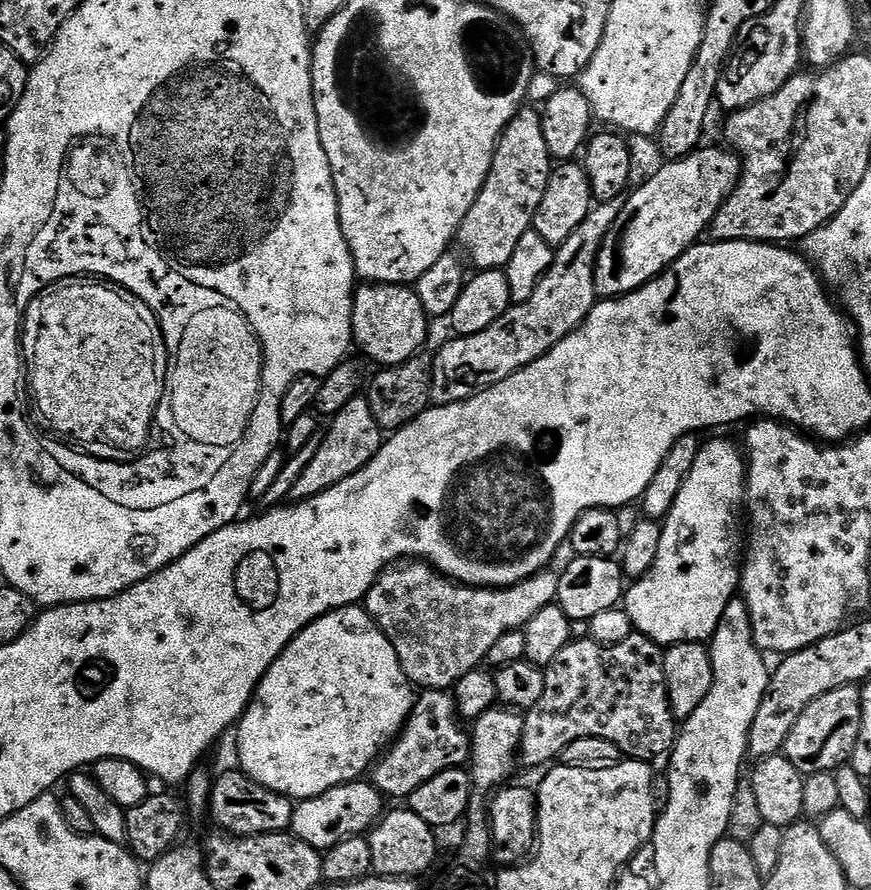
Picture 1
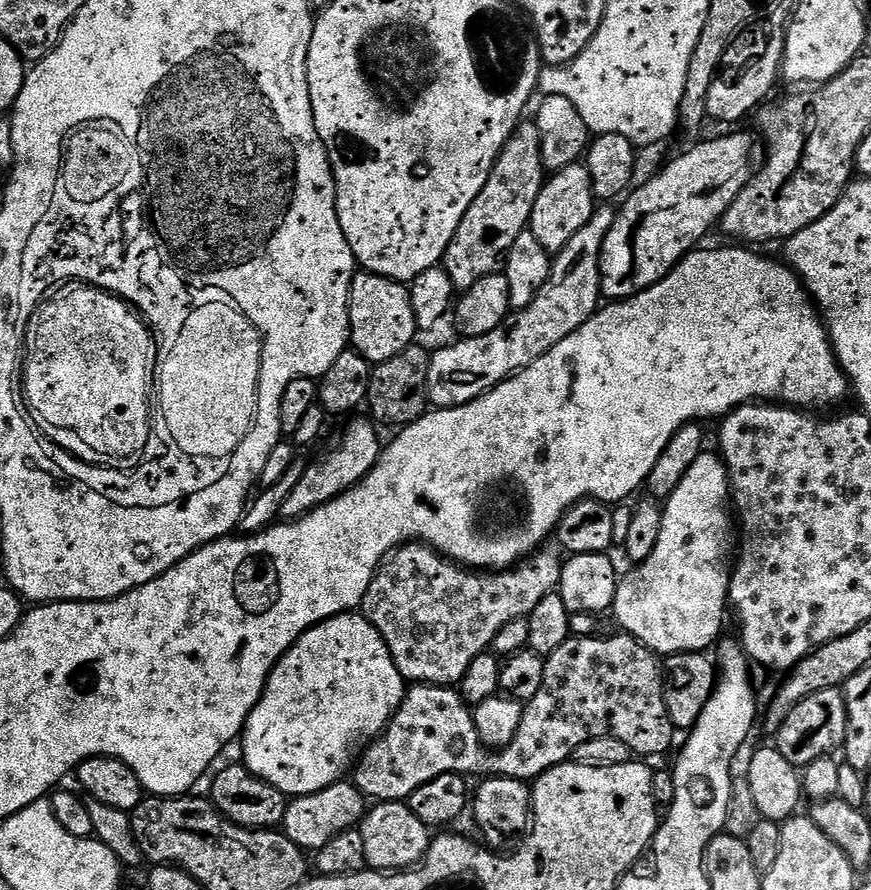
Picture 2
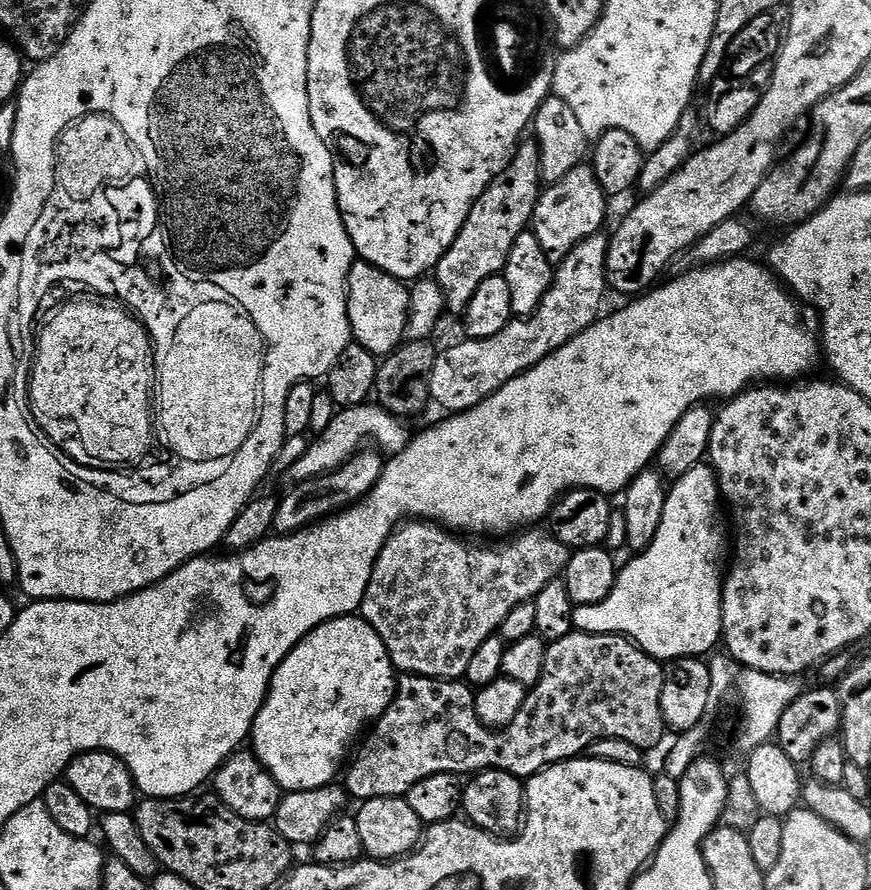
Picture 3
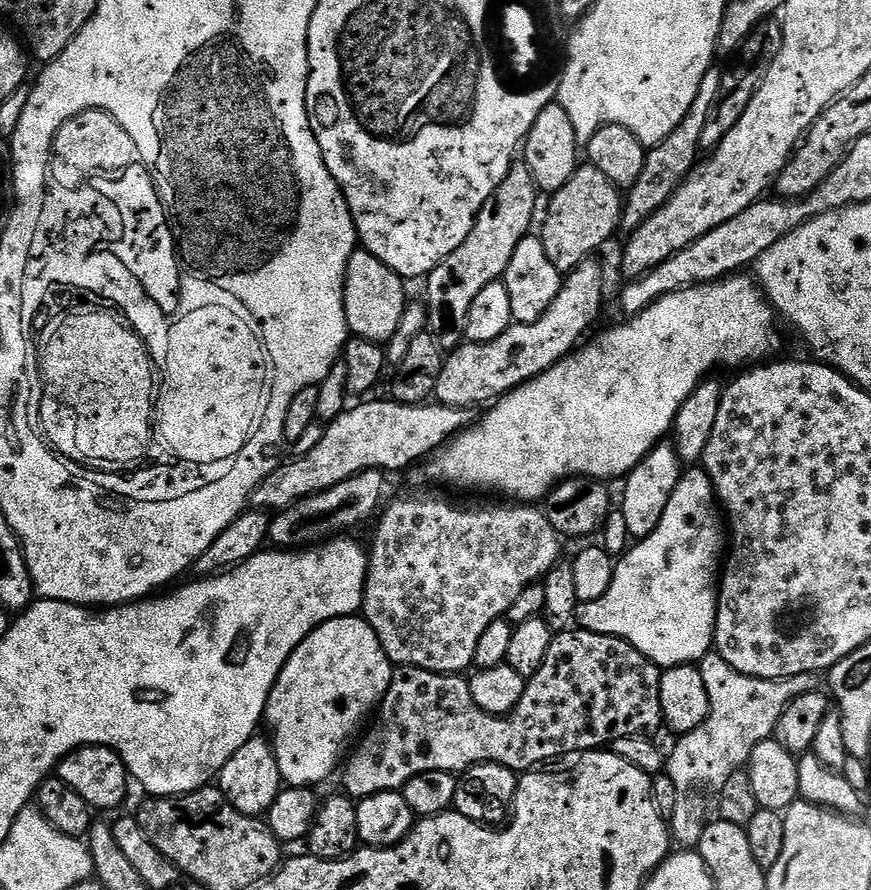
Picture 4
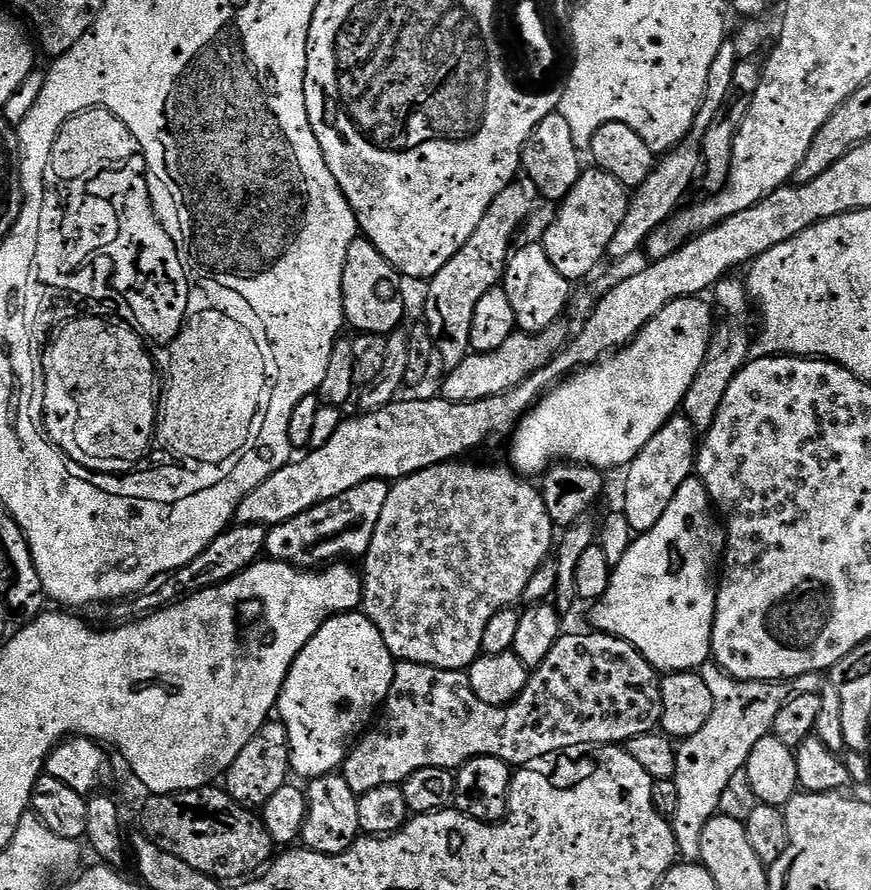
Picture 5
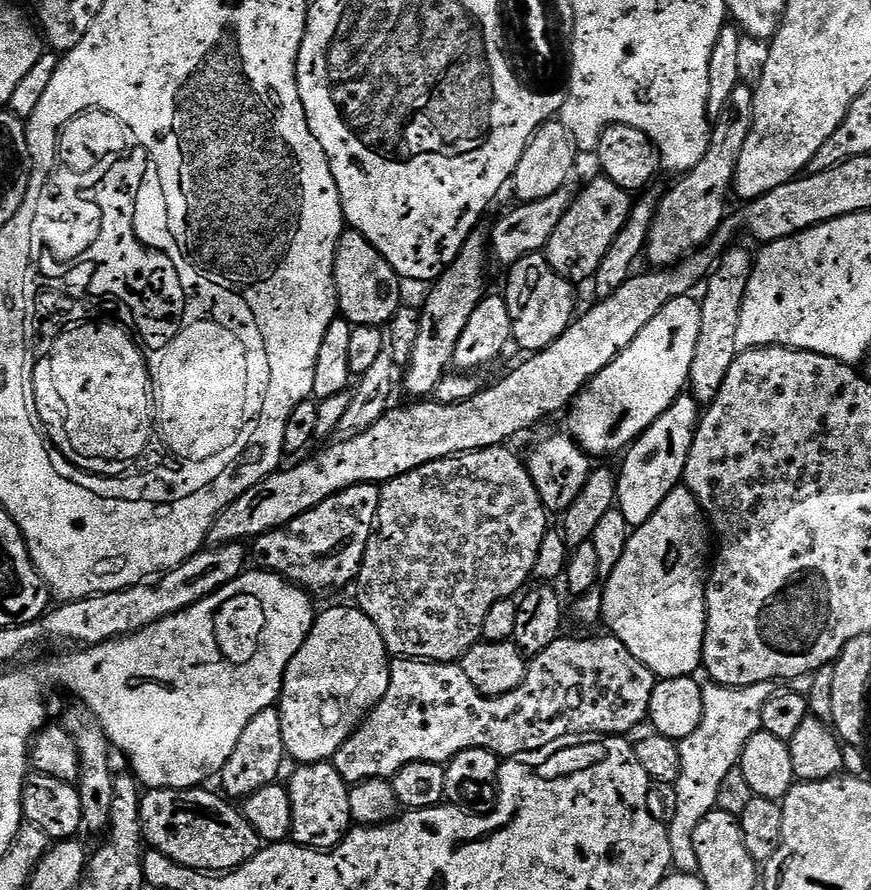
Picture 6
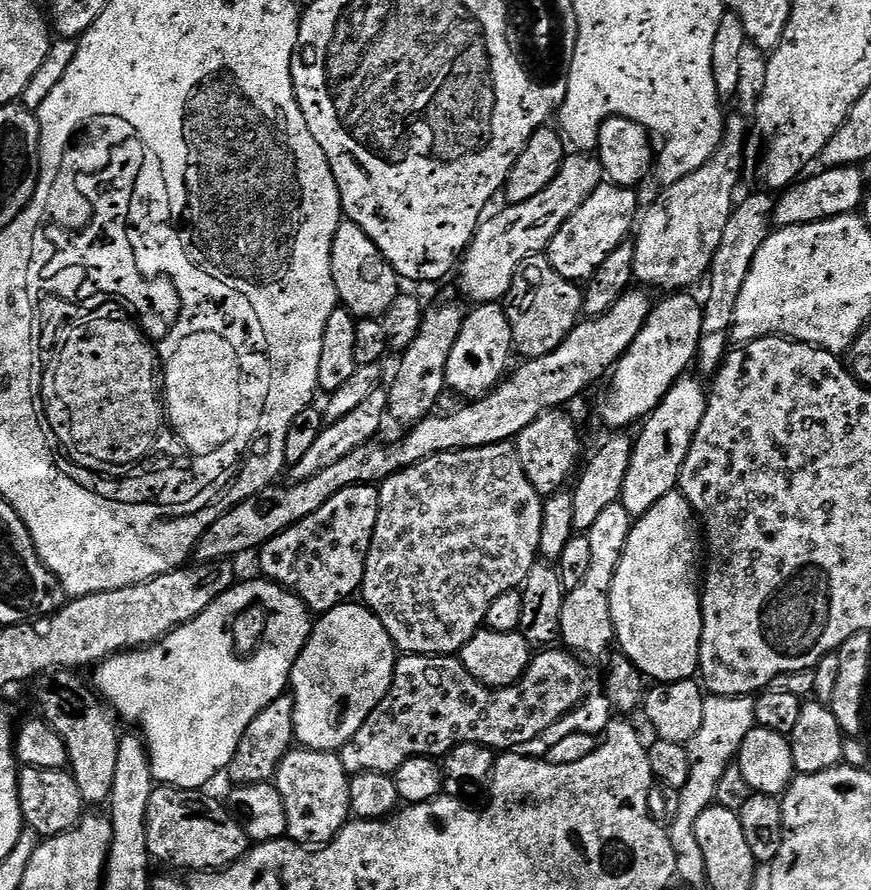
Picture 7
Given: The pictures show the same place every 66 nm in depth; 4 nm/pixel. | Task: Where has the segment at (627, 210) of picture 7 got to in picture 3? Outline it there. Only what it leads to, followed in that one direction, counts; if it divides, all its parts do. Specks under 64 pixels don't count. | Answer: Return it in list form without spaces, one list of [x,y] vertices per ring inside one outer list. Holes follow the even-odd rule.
[[[587,163],[570,170],[566,178],[558,178],[558,182],[541,191],[534,206],[530,231],[534,238],[538,238],[542,250],[546,250],[546,258],[553,266],[559,265],[580,242],[586,242],[586,238],[602,231],[604,219],[608,216],[608,203],[608,193],[604,192],[602,182],[598,182],[598,174],[594,174]]]

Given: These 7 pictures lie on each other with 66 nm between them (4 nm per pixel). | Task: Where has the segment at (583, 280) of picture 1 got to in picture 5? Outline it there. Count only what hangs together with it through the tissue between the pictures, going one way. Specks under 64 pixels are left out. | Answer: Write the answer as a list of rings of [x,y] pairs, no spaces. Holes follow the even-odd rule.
[[[564,322],[552,324],[541,332],[513,332],[498,350],[489,352],[472,352],[464,357],[462,363],[447,369],[448,377],[444,380],[443,399],[450,402],[478,402],[482,398],[500,396],[514,386],[518,386],[526,378],[530,378],[538,370],[545,368],[557,354],[564,349],[570,339],[570,331]]]

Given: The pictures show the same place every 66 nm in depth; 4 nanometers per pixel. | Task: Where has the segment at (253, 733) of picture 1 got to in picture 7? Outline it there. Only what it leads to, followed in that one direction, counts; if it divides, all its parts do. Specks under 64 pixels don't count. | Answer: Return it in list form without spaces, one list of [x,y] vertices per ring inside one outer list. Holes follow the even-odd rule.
[[[345,602],[323,613],[313,623],[310,638],[292,667],[295,743],[319,752],[343,748],[390,690],[397,659],[398,649],[386,634],[386,626],[363,603]]]

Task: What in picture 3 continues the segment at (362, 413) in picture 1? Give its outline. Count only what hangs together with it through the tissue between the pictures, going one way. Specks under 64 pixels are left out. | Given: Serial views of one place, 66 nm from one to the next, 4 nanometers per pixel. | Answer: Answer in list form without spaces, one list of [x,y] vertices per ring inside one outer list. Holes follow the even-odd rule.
[[[365,450],[358,453],[350,462],[346,462],[336,472],[317,476],[304,484],[289,487],[289,492],[284,497],[282,495],[279,497],[276,506],[275,531],[280,534],[301,532],[303,528],[311,528],[313,524],[359,503],[372,493],[378,478],[382,478],[385,463],[385,457],[379,451]]]

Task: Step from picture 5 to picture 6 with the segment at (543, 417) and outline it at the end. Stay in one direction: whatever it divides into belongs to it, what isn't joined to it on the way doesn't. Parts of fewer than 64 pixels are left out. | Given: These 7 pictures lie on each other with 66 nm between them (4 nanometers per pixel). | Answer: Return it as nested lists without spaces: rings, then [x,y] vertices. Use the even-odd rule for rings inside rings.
[[[691,295],[674,298],[674,302],[666,302],[666,306],[658,310],[651,322],[646,322],[646,330],[642,330],[642,334],[638,334],[638,338],[634,338],[626,350],[619,352],[606,370],[588,381],[588,386],[572,401],[567,416],[568,424],[572,427],[571,435],[589,457],[612,456],[615,452],[620,454],[631,448],[632,443],[687,389],[688,375],[696,357],[698,336],[702,329],[700,300]]]

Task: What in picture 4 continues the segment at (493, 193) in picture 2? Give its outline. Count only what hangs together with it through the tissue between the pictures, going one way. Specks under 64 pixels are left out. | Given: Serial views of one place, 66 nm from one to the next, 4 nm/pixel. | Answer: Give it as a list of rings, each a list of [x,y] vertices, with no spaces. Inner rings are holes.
[[[522,162],[513,163],[502,186],[498,186],[495,194],[482,206],[470,234],[466,234],[466,242],[462,242],[454,254],[450,254],[433,272],[428,273],[428,328],[445,349],[460,347],[466,314],[470,314],[474,298],[486,286],[497,283],[503,277],[506,266],[510,266],[510,258],[514,258],[514,250],[518,250],[518,242],[522,242],[522,238],[533,231],[536,196],[538,189],[528,167]]]

